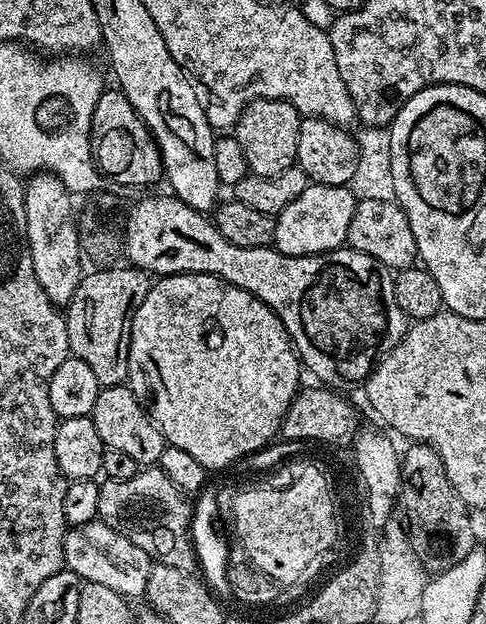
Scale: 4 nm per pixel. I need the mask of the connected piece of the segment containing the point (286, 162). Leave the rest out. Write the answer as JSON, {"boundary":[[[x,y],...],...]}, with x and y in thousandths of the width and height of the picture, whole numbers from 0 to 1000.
{"boundary":[[[521,159],[477,205],[481,223],[494,226],[494,239],[502,239],[502,252],[514,266],[512,279],[560,284],[607,266],[613,253],[609,226],[617,226],[619,199],[621,191],[603,165],[584,159]]]}

